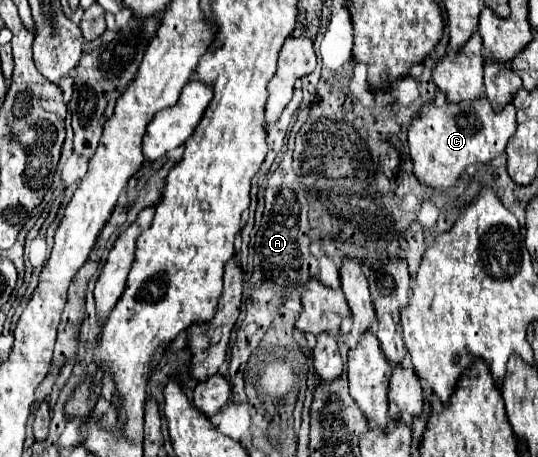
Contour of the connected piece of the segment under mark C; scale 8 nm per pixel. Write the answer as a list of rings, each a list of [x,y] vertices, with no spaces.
[[[487,98],[461,102],[461,104],[445,104],[441,108],[437,108],[435,104],[425,104],[419,116],[413,118],[409,128],[409,150],[413,160],[413,172],[421,184],[445,192],[457,184],[457,180],[467,170],[467,166],[491,164],[495,158],[499,158],[505,152],[505,146],[515,130],[517,130],[517,120],[515,120],[513,104],[509,104],[505,112],[493,112]]]

